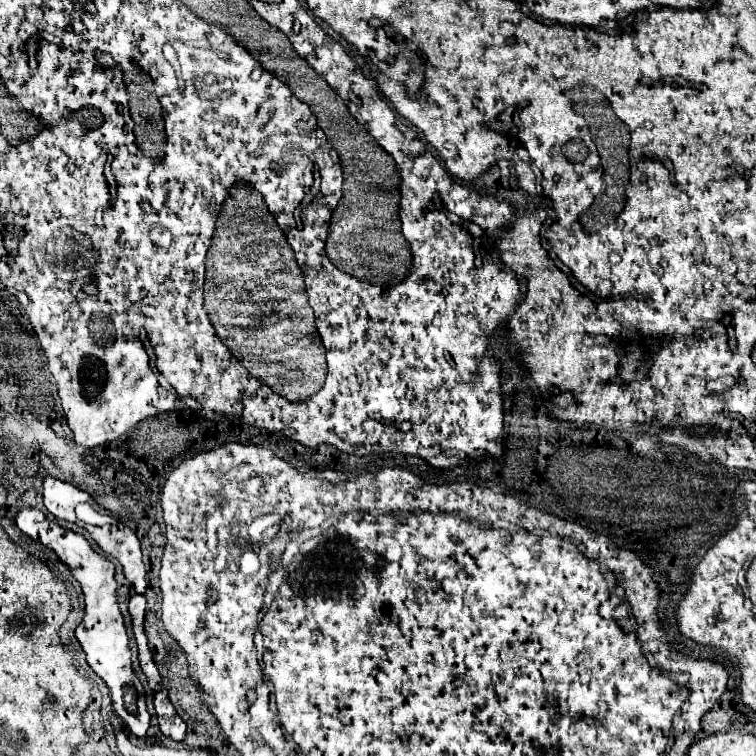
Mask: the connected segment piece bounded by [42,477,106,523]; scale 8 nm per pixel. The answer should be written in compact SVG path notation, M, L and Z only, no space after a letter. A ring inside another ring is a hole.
M44 477L44 505L46 509L60 521L70 521L70 523L78 523L76 519L76 513L74 513L74 507L78 501L88 501L96 511L106 511L102 509L86 491L70 485L70 483L64 483L64 481L58 481L54 477Z

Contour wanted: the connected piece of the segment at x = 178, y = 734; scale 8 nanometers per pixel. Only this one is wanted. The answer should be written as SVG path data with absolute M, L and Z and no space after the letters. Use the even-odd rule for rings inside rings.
M172 715L170 721L158 721L158 725L160 725L162 735L166 735L174 741L182 741L186 737L186 723L178 715Z

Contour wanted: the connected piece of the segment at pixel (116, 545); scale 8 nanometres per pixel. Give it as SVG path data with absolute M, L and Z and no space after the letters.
M84 525L92 539L100 545L100 549L112 557L116 557L120 561L120 565L124 567L124 575L126 579L134 585L136 593L144 593L148 587L148 579L146 579L146 567L142 561L142 549L140 549L140 541L134 535L134 531L130 531L128 527L90 527Z

